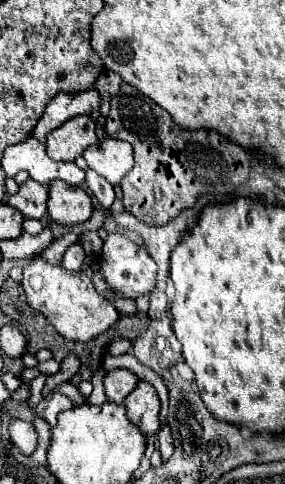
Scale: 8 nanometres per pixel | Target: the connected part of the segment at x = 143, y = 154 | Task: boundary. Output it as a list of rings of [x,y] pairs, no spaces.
[[[121,83],[119,95],[113,95],[109,103],[111,111],[105,121],[105,133],[113,139],[129,141],[135,151],[135,165],[119,185],[123,189],[125,211],[139,221],[147,225],[165,225],[177,217],[181,209],[193,207],[203,191],[225,195],[247,181],[251,169],[249,153],[221,133],[181,129],[167,111],[127,83]]]

